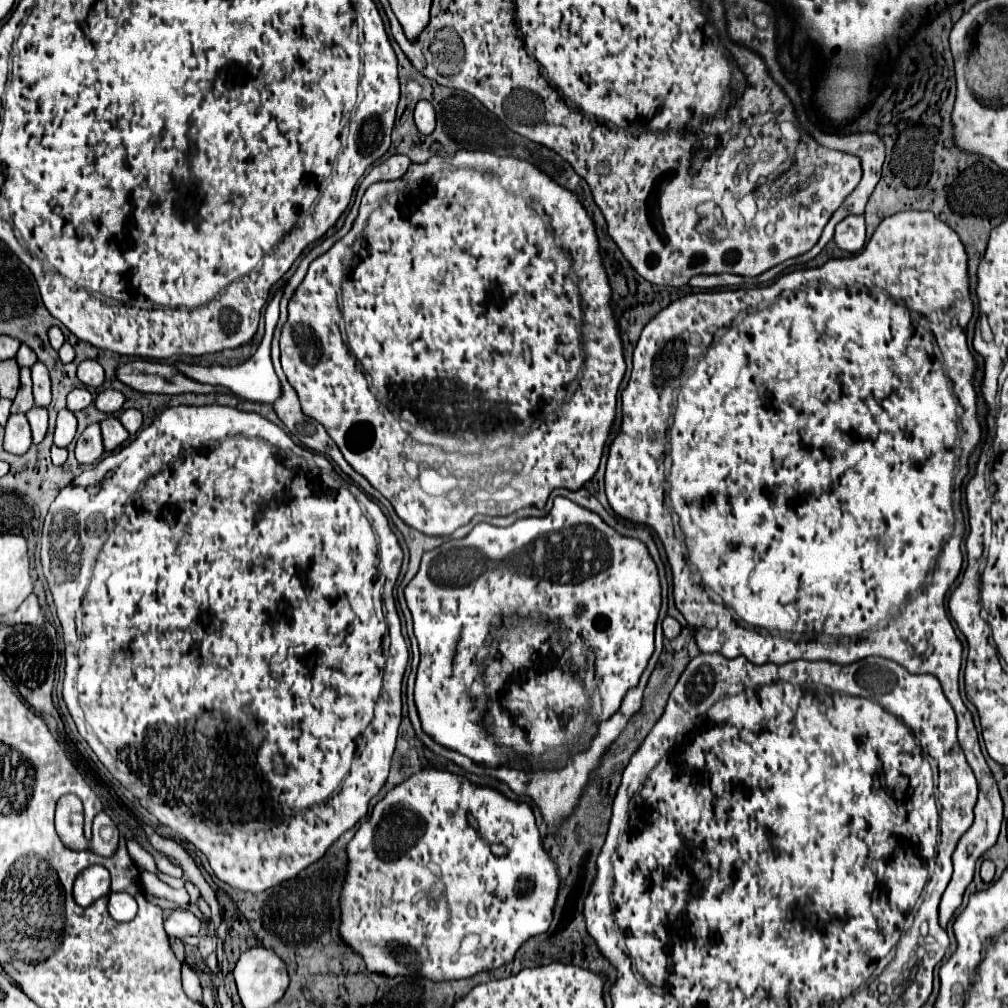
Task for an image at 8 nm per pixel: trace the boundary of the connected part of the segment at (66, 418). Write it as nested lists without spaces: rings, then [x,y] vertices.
[[[60,410],[54,430],[54,444],[56,446],[68,446],[76,436],[76,416],[70,410]]]

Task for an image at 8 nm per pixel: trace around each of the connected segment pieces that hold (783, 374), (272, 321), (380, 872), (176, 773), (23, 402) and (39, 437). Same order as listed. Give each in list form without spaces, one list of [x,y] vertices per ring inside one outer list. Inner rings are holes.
[[[900,212],[896,216],[888,216],[880,222],[880,226],[874,230],[870,242],[866,248],[862,248],[858,254],[850,258],[840,260],[828,260],[824,266],[816,268],[797,268],[794,271],[782,275],[778,282],[766,288],[738,288],[738,290],[720,290],[720,292],[700,292],[684,296],[670,306],[666,306],[662,312],[658,312],[642,330],[640,340],[634,348],[634,368],[628,386],[622,392],[622,424],[616,434],[616,438],[610,444],[608,450],[608,464],[606,464],[606,496],[610,506],[616,514],[634,520],[644,522],[656,530],[656,534],[662,538],[662,544],[667,555],[667,561],[673,576],[673,597],[676,600],[676,608],[684,614],[690,626],[696,628],[696,642],[702,652],[720,652],[726,658],[746,656],[750,662],[756,664],[786,664],[790,660],[832,660],[838,664],[850,664],[856,660],[862,660],[866,656],[882,656],[898,662],[912,674],[934,674],[942,688],[946,698],[950,700],[952,708],[958,716],[958,742],[966,754],[968,764],[972,766],[976,780],[978,780],[978,802],[974,806],[974,824],[964,832],[960,838],[954,854],[952,854],[952,866],[954,874],[952,880],[942,896],[940,902],[940,926],[946,928],[950,918],[954,916],[956,908],[962,904],[964,890],[974,878],[974,866],[978,858],[996,844],[1000,824],[1002,824],[1002,798],[998,794],[996,780],[980,752],[976,728],[970,710],[964,706],[960,692],[958,692],[958,672],[962,662],[962,644],[952,628],[950,618],[946,616],[944,598],[950,588],[950,584],[956,580],[958,572],[962,568],[962,553],[960,550],[961,536],[952,536],[954,532],[954,516],[961,516],[961,486],[968,472],[968,456],[974,450],[974,446],[980,440],[980,424],[976,420],[976,392],[972,386],[972,374],[976,368],[976,360],[968,350],[966,344],[966,326],[972,318],[974,306],[970,300],[968,290],[968,256],[964,250],[964,244],[960,242],[958,234],[946,226],[942,220],[938,220],[932,212]],[[682,388],[678,396],[678,410],[674,414],[674,424],[669,432],[669,455],[672,458],[672,476],[668,478],[670,491],[668,500],[674,512],[680,516],[680,528],[684,534],[684,554],[676,554],[674,548],[682,548],[682,542],[676,538],[672,516],[664,504],[664,468],[656,470],[656,448],[660,448],[660,440],[664,440],[668,432],[668,418],[672,414],[672,400],[674,392]],[[646,474],[656,474],[654,480],[646,482]],[[690,566],[694,566],[700,574],[702,586],[696,586],[690,578]],[[708,590],[716,592],[722,598],[722,604],[716,604]],[[714,612],[718,618],[716,628],[708,630],[702,626],[704,618]],[[772,630],[784,632],[806,632],[806,634],[828,634],[834,640],[820,642],[816,640],[816,646],[798,646],[798,640],[792,636],[770,634]]]
[[[278,288],[278,292],[274,294],[274,298],[270,300],[268,308],[266,308],[266,330],[268,330],[268,336],[262,338],[256,354],[240,364],[240,366],[212,366],[212,368],[202,368],[202,366],[190,366],[190,364],[176,364],[180,368],[182,374],[186,374],[188,378],[192,380],[198,380],[198,382],[206,382],[206,384],[220,384],[220,386],[226,386],[230,388],[236,396],[244,398],[244,400],[250,400],[250,402],[264,402],[264,404],[272,404],[276,398],[280,398],[282,394],[282,388],[280,388],[280,380],[274,372],[274,366],[272,366],[272,360],[270,360],[270,344],[272,344],[272,336],[274,336],[274,328],[276,328],[276,322],[278,322],[278,304],[280,304],[280,298],[282,298],[282,290],[284,288]]]
[[[422,770],[414,776],[410,776],[406,782],[390,790],[376,806],[370,816],[362,824],[362,828],[356,832],[352,842],[348,844],[348,876],[342,888],[342,924],[340,924],[340,936],[346,944],[350,944],[366,962],[370,972],[382,972],[386,976],[424,976],[430,980],[462,980],[468,976],[474,976],[484,970],[494,970],[502,964],[508,964],[514,960],[516,950],[536,934],[542,934],[548,930],[552,922],[552,908],[558,896],[558,876],[554,872],[554,864],[550,856],[542,848],[540,832],[532,814],[532,808],[528,804],[516,804],[508,798],[504,798],[500,792],[492,788],[480,788],[464,780],[462,776],[440,772],[440,770]],[[494,846],[502,846],[504,852],[496,852]],[[466,936],[478,936],[478,944],[472,950],[460,950],[462,940]]]
[[[218,404],[180,405],[166,408],[132,442],[76,476],[58,492],[44,520],[40,548],[42,574],[48,580],[64,630],[66,674],[62,698],[80,736],[108,772],[128,788],[160,824],[194,844],[208,858],[212,872],[238,890],[268,890],[314,864],[346,830],[366,816],[370,800],[388,778],[402,720],[400,686],[408,662],[408,648],[400,632],[393,594],[400,574],[402,550],[390,530],[388,518],[382,516],[380,507],[366,493],[363,494],[360,498],[353,494],[324,455],[294,444],[282,428],[256,412]],[[70,538],[74,544],[78,542],[80,548],[66,548]]]
[[[20,368],[20,390],[12,402],[12,414],[22,412],[26,414],[34,406],[32,398],[32,380],[30,380],[30,368]]]
[[[34,406],[26,416],[28,416],[30,428],[32,428],[32,442],[40,444],[46,436],[46,430],[48,430],[48,410]]]

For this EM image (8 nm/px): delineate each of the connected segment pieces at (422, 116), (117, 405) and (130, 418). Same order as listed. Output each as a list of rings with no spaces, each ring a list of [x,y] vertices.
[[[420,100],[416,104],[416,110],[414,110],[414,120],[416,120],[416,126],[418,130],[428,136],[434,132],[434,126],[436,126],[436,114],[434,114],[434,108],[430,102],[426,100]]]
[[[102,390],[94,400],[94,406],[106,414],[118,412],[122,408],[122,404],[124,404],[124,396],[118,390]]]
[[[136,408],[124,410],[124,412],[120,414],[120,422],[122,422],[122,426],[134,436],[134,434],[142,428],[142,412],[136,410]]]

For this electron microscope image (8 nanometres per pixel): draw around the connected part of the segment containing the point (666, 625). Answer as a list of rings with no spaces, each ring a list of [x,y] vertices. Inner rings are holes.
[[[666,616],[664,618],[664,622],[662,622],[662,628],[664,628],[664,636],[668,638],[668,640],[674,640],[676,636],[680,636],[680,624],[672,618],[672,616]]]

